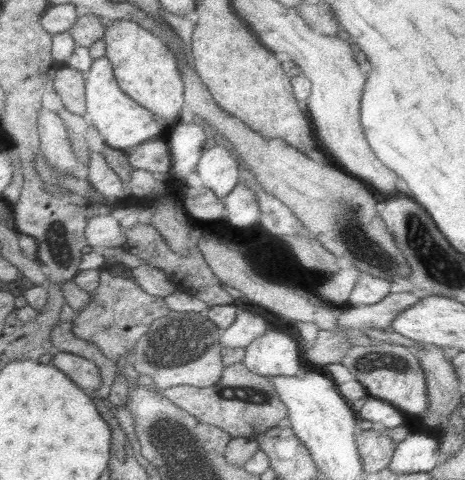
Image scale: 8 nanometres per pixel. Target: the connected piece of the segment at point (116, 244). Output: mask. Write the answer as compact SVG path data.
M107 214L107 216L93 216L87 222L85 228L85 238L87 246L93 250L113 250L113 248L123 248L127 238L125 238L125 228L119 226L119 214Z

